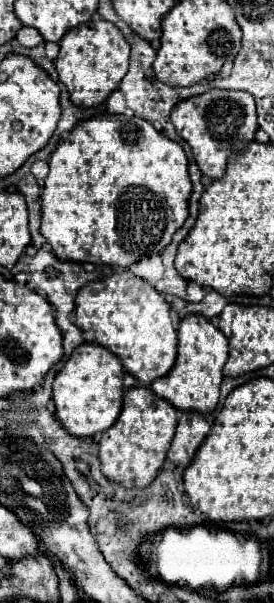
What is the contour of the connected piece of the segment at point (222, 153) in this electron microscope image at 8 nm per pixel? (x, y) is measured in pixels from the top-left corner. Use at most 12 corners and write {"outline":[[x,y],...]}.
{"outline":[[247,91],[177,103],[171,123],[201,173],[221,179],[257,131]]}

